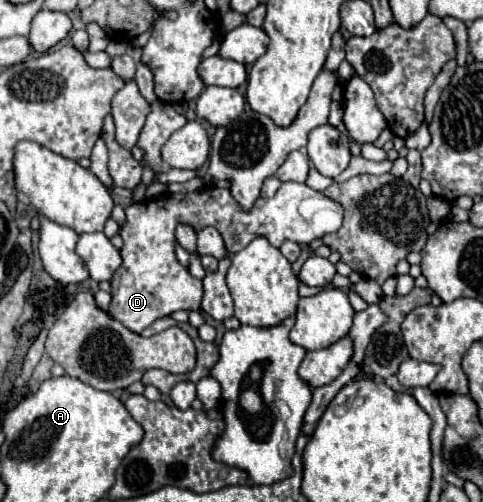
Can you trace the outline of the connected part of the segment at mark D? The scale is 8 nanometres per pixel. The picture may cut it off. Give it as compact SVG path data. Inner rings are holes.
M283 182L281 188L277 190L277 194L273 198L257 198L251 210L243 210L235 198L231 196L231 192L227 188L217 188L217 186L205 186L197 192L191 194L161 194L157 198L147 198L143 202L131 204L129 208L125 208L125 224L119 228L119 234L123 238L123 250L121 250L121 258L123 264L121 268L115 272L115 276L111 278L111 304L107 308L107 314L111 314L111 318L119 320L123 326L127 326L133 332L143 332L151 322L155 322L157 318L169 316L177 310L199 310L201 298L203 298L203 282L193 278L189 274L187 268L183 268L177 260L175 253L175 228L179 224L187 224L191 226L195 232L203 230L205 226L213 226L221 232L227 250L231 250L231 254L243 250L251 240L255 240L257 236L267 238L273 246L281 246L283 240L291 240L297 244L309 244L315 238L323 238L325 234L337 232L341 228L343 222L343 206L331 198L327 198L321 192L311 190L307 184L299 184L299 182Z

